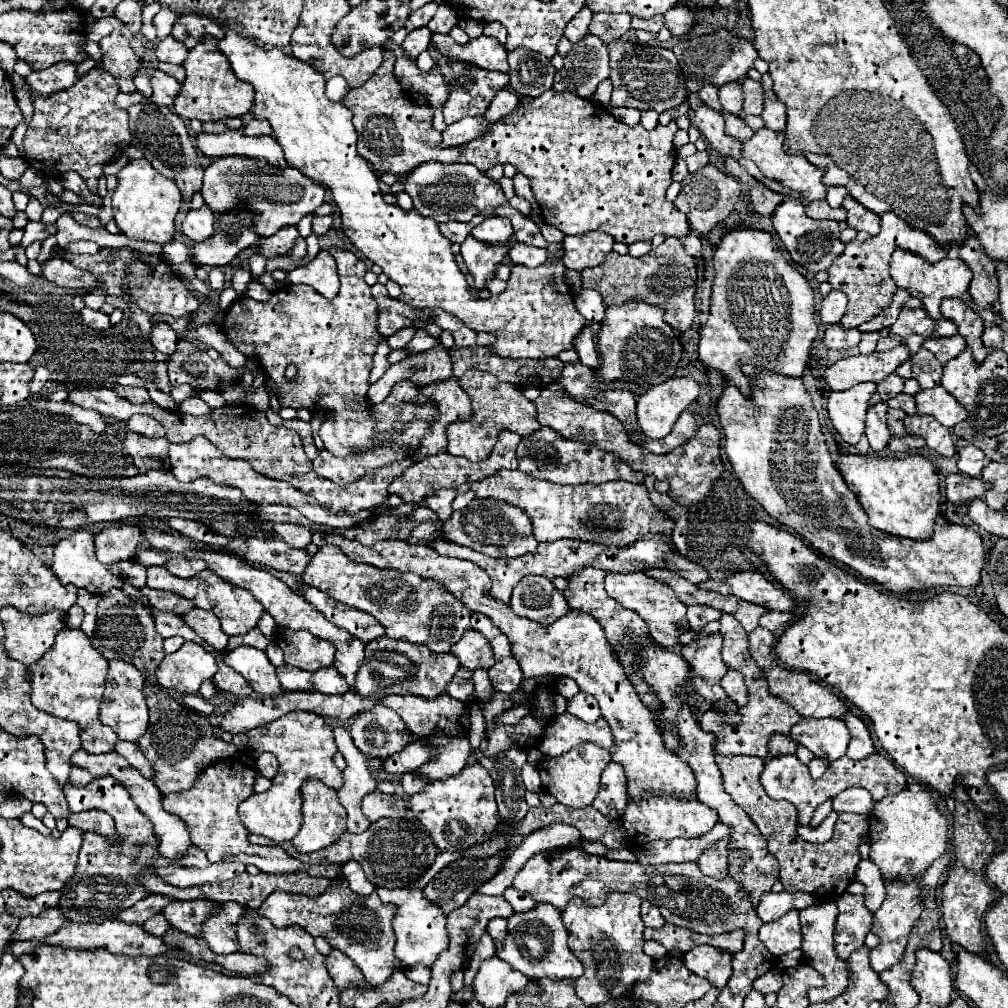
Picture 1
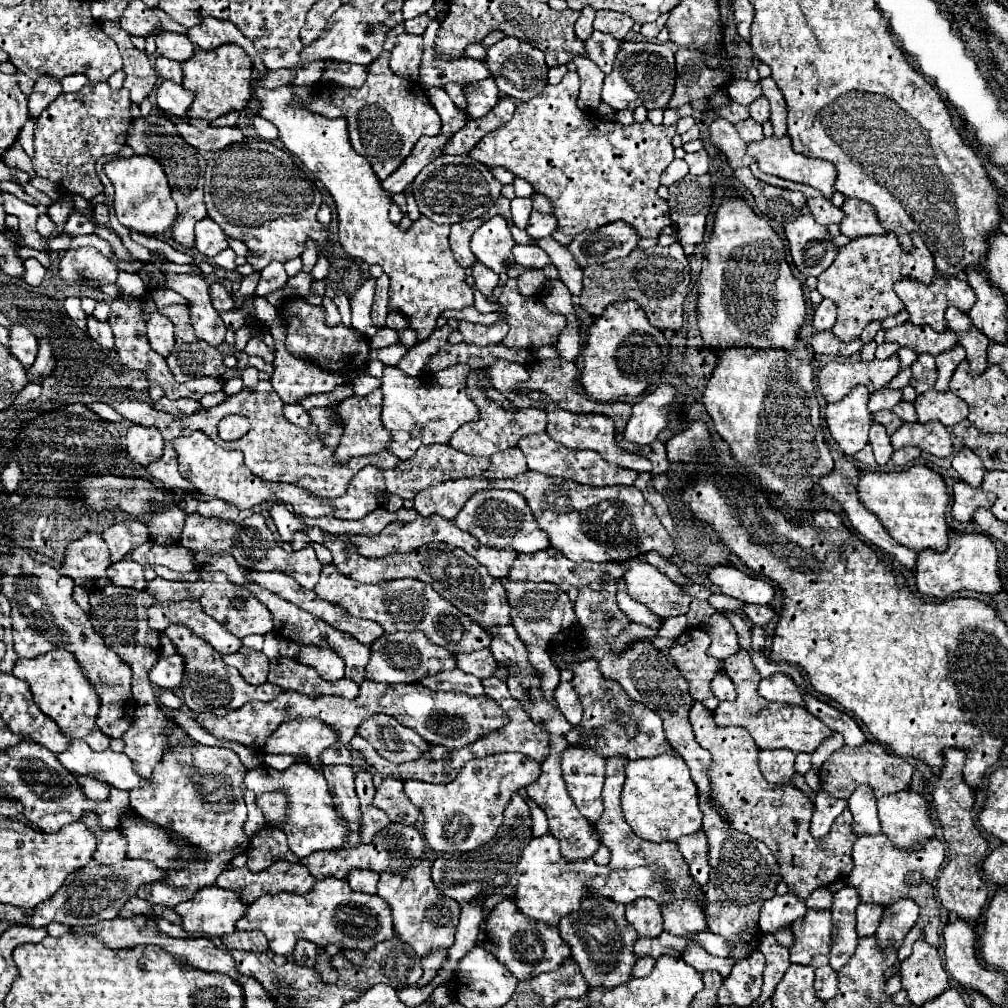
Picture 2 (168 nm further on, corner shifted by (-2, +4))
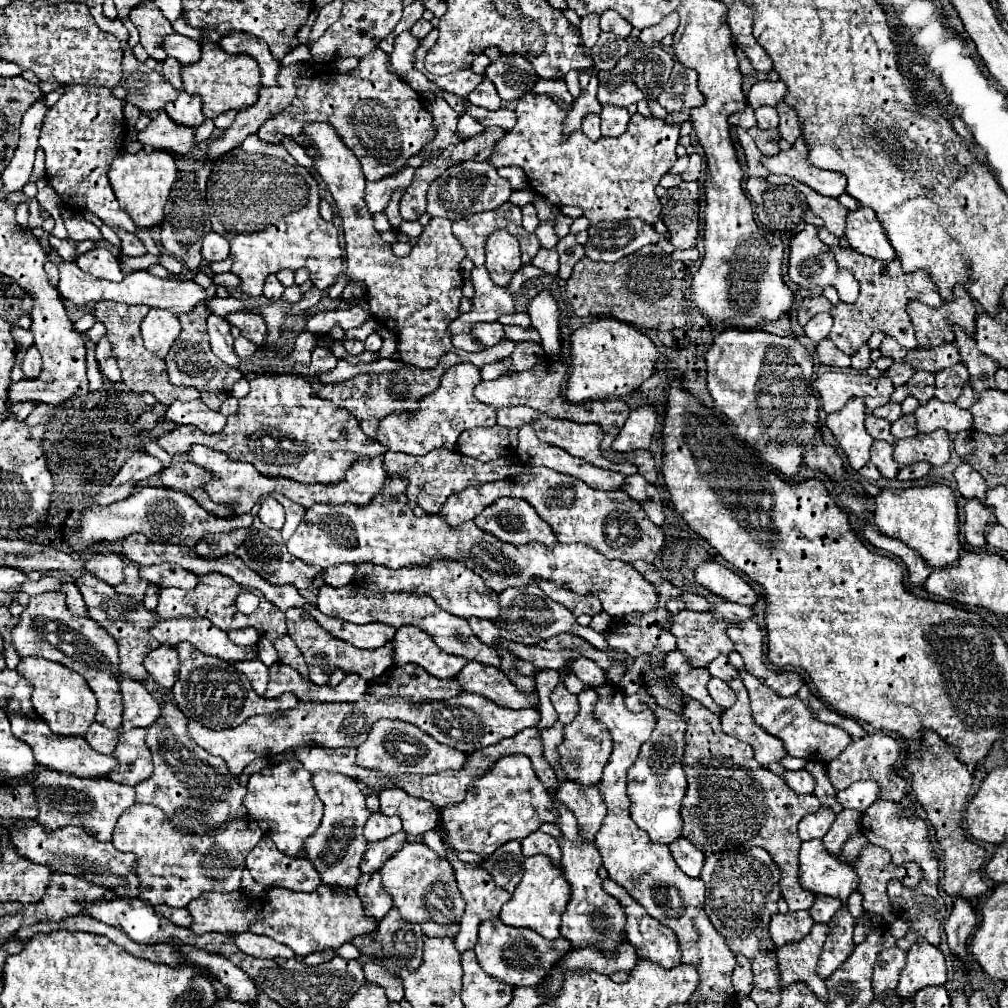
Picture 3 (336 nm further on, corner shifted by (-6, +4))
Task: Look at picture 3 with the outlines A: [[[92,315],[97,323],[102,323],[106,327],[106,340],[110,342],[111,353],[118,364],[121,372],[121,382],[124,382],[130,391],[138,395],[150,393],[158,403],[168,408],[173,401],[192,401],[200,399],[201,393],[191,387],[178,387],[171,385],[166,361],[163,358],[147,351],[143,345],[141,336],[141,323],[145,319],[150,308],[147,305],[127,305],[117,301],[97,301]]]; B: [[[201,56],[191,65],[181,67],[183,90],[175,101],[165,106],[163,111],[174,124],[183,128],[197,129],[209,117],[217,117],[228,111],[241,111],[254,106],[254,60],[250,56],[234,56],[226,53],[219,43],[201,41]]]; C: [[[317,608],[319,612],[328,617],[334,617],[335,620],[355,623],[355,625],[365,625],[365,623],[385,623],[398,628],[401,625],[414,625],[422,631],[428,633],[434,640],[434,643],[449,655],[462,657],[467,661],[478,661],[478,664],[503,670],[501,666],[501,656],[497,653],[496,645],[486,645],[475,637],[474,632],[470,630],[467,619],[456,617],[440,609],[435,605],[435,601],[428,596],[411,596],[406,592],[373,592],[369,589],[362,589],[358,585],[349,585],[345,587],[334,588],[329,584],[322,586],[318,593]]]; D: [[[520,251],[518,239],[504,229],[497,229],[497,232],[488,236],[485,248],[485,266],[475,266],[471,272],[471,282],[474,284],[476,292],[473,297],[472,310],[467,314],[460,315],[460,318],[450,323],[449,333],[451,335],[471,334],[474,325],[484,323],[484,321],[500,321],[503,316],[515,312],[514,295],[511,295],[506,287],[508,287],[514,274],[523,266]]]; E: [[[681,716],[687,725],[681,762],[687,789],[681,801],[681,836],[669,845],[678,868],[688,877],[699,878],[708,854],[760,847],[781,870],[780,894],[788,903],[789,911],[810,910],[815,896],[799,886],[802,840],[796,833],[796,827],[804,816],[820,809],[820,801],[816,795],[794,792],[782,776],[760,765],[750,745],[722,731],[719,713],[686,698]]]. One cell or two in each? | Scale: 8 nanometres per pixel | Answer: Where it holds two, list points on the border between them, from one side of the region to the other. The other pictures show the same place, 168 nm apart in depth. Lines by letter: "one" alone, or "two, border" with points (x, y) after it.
A: one
B: two, border (183, 90), (189, 94), (197, 95), (201, 99), (201, 110), (206, 117)
C: one
D: two, border (485, 266), (489, 278), (495, 284), (505, 288)
E: two, border (681, 836), (691, 844), (696, 845), (705, 855)

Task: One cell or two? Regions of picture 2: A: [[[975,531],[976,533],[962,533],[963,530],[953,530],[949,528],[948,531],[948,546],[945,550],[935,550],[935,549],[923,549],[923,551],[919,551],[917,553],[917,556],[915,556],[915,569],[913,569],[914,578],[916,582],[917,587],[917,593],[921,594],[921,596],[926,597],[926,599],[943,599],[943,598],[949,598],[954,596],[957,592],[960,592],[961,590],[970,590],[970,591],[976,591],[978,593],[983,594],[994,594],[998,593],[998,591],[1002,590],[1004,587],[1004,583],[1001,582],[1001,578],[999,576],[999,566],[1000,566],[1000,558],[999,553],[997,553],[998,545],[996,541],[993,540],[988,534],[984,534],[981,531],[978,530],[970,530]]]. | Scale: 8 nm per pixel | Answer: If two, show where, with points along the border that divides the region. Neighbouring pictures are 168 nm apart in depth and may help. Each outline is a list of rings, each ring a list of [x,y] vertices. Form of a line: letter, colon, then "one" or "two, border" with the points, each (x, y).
A: one

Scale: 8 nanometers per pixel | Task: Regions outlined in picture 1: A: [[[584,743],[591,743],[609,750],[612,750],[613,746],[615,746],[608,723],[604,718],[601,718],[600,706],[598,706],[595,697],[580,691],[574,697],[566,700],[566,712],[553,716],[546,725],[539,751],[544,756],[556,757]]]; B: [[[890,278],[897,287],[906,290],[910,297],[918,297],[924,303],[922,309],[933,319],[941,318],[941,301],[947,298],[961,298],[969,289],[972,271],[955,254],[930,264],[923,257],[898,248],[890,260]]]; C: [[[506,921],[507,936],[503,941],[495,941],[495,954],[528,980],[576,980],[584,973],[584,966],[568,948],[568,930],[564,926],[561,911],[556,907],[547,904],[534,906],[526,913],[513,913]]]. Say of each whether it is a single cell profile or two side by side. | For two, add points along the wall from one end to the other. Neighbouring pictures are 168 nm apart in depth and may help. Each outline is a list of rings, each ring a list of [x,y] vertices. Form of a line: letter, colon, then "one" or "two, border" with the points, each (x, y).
A: two, border (566, 712), (570, 712), (586, 722), (600, 718)
B: one
C: one

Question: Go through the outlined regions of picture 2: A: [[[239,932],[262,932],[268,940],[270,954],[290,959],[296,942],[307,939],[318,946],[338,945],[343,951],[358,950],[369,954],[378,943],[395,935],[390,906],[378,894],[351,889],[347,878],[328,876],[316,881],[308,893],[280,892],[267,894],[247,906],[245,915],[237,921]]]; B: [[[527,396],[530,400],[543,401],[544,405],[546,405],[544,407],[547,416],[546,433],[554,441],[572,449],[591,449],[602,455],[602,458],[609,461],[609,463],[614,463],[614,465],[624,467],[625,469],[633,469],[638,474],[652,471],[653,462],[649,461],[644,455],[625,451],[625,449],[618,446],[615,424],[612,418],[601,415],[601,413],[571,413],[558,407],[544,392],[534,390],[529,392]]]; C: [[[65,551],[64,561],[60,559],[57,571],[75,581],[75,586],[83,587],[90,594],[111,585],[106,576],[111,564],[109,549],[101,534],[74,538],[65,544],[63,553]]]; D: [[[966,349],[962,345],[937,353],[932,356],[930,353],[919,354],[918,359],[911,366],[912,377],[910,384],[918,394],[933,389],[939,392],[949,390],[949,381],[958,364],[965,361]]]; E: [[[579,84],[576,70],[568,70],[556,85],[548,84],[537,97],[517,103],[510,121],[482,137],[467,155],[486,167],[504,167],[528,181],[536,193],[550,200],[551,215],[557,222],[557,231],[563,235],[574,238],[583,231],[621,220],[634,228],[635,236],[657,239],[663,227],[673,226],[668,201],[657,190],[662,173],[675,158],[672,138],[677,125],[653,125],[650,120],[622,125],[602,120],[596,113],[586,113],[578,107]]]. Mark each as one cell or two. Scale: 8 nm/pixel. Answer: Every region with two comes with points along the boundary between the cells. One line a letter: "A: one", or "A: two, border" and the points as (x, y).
A: one
B: one
C: one
D: two, border (935, 356), (934, 362), (937, 376), (933, 384), (934, 387)
E: one

